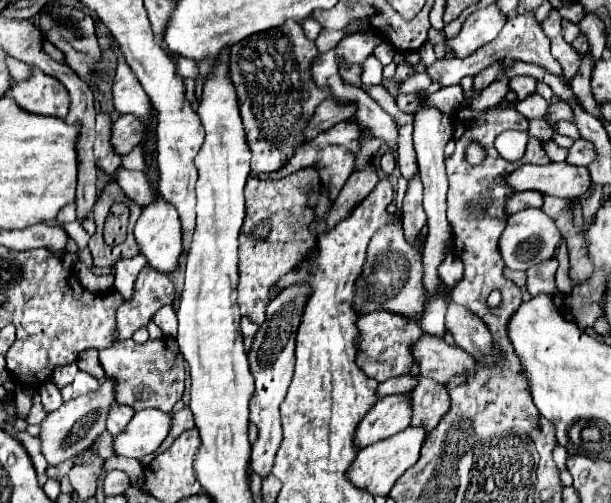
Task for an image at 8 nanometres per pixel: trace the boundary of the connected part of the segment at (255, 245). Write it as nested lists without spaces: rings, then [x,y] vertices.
[[[311,167],[299,169],[279,181],[259,179],[257,175],[247,177],[247,217],[239,235],[239,255],[243,255],[239,271],[239,307],[241,315],[259,325],[267,319],[265,311],[273,299],[277,281],[293,271],[293,267],[297,267],[297,263],[315,247],[315,237],[309,231],[313,211],[307,209],[307,191],[311,191],[311,185],[315,185],[315,189],[319,187],[319,175]]]

